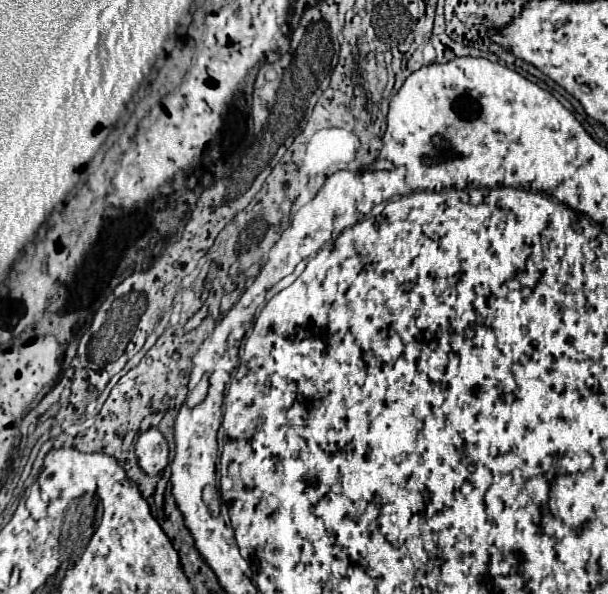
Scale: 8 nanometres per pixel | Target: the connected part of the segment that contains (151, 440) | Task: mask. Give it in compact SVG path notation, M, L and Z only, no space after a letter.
M148 429L136 441L138 465L146 475L158 475L168 465L168 443L156 429Z

